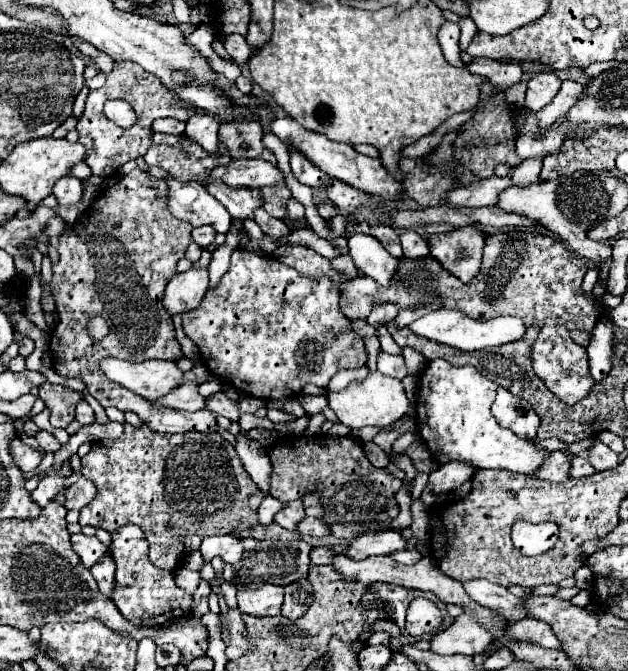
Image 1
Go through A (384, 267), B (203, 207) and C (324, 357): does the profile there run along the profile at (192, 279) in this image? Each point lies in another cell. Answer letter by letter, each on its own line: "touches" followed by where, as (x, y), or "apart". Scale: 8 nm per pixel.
A: apart
B: apart
C: touches (199, 303)

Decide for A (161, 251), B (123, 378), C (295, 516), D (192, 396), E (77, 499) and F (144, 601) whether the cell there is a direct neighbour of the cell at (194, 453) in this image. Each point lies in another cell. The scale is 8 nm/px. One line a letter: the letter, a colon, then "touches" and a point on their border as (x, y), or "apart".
A: touches (177, 433)
B: apart
C: touches (283, 527)
D: apart
E: touches (94, 496)
F: touches (151, 561)

